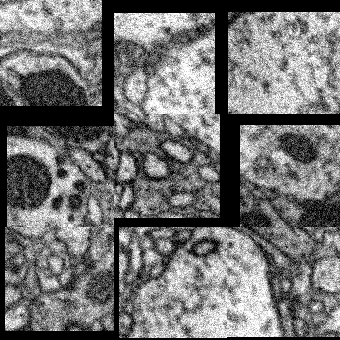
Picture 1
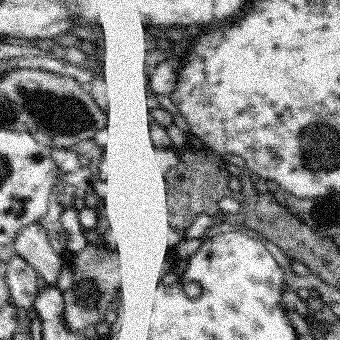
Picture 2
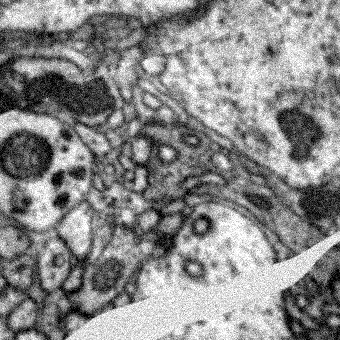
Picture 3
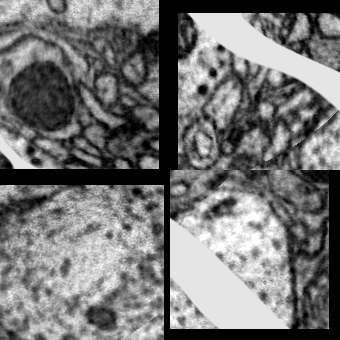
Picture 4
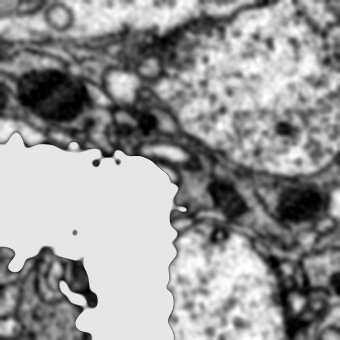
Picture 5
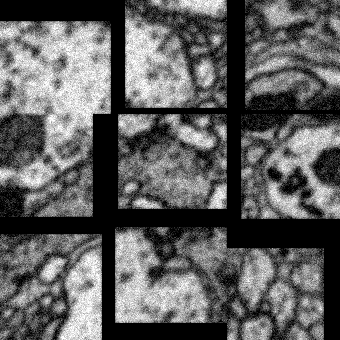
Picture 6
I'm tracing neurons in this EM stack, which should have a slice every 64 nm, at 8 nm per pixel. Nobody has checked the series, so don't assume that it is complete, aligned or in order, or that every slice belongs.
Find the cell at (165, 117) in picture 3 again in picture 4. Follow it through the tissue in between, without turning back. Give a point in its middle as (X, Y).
(149, 118)

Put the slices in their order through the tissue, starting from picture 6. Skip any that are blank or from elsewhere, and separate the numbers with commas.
6, 2, 3, 1, 4, 5

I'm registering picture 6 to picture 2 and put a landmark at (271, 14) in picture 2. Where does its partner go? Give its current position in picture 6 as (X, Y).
(91, 35)

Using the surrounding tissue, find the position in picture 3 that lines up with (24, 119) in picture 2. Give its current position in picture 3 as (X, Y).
(52, 103)

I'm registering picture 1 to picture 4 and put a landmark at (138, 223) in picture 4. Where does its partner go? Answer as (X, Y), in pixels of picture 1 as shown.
(311, 60)

